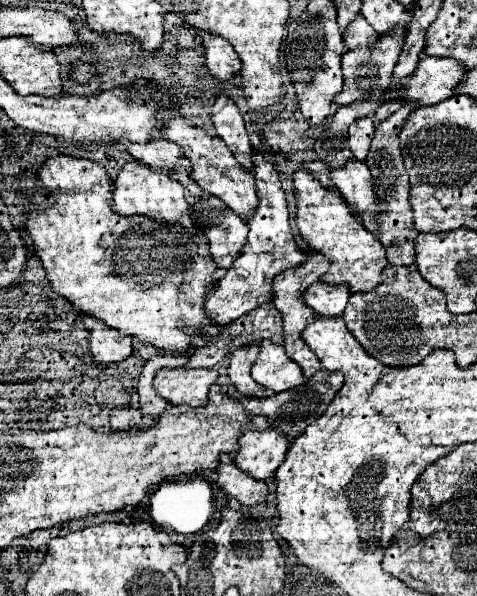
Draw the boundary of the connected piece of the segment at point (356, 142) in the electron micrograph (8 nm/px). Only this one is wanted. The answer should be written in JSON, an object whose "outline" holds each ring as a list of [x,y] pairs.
{"outline":[[[371,116],[355,120],[349,128],[349,148],[357,160],[365,160],[369,152],[369,144],[375,132],[375,120]]]}

